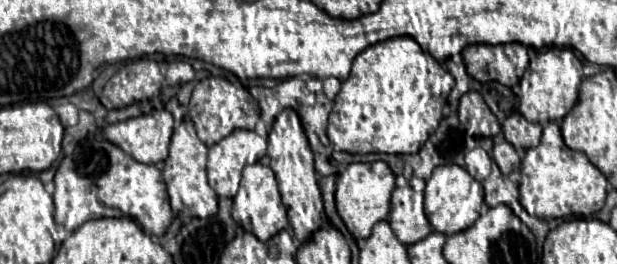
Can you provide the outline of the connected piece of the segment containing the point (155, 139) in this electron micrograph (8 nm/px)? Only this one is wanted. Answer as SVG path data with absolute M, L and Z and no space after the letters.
M165 109L157 115L141 115L121 123L103 127L103 137L139 163L161 163L169 155L169 141L173 135L173 115Z

